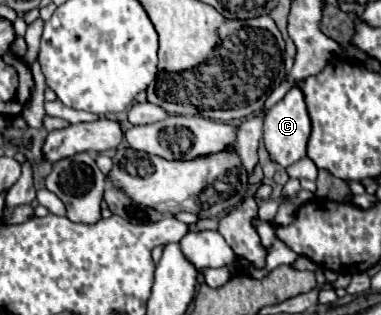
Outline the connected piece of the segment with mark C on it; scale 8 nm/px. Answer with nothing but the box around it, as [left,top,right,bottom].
[264,88,310,168]

